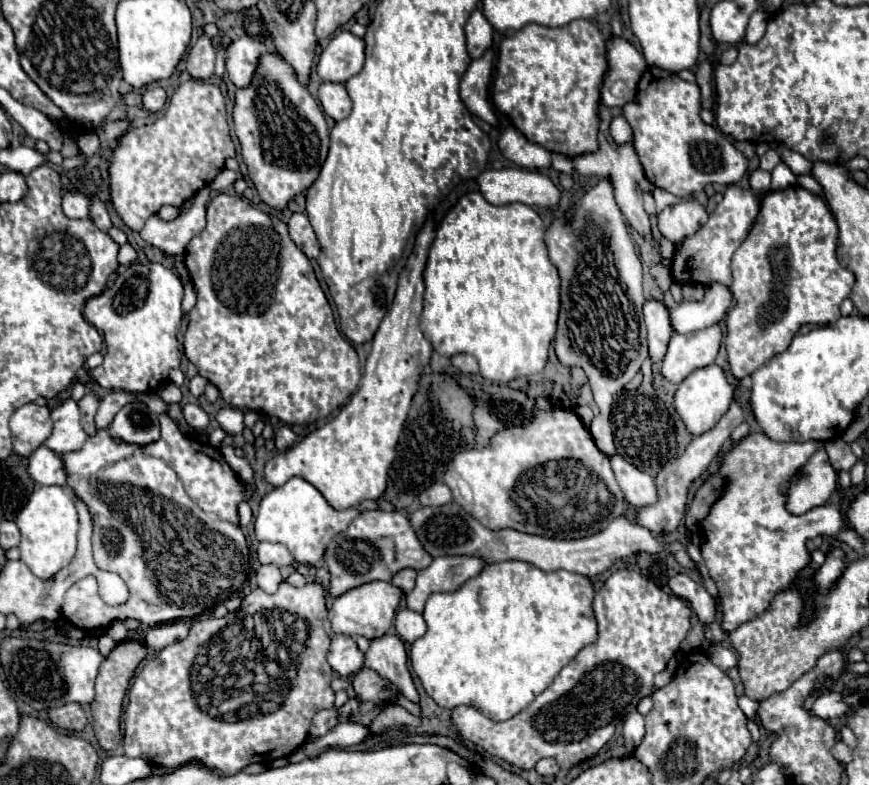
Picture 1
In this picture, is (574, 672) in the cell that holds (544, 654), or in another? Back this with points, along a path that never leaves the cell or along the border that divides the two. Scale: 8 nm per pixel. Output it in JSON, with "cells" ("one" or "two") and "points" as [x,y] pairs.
{"cells":"two","points":[[527,708],[547,687],[551,686],[555,677],[559,675],[560,670],[565,665],[568,665],[585,645],[590,645],[597,640],[596,622]]}

